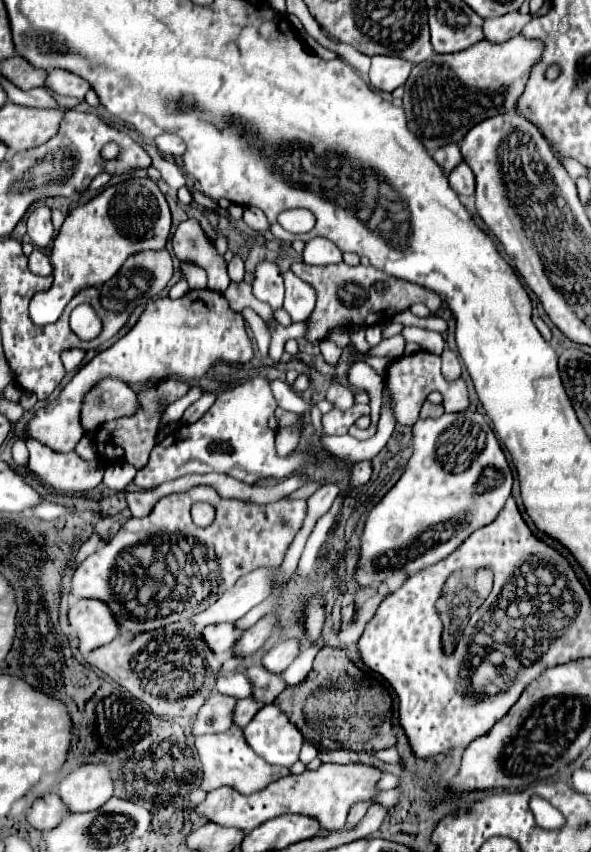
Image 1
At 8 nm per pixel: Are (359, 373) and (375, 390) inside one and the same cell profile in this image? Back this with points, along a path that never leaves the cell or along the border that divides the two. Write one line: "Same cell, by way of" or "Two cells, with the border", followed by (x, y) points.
Same cell, by way of (369, 381)

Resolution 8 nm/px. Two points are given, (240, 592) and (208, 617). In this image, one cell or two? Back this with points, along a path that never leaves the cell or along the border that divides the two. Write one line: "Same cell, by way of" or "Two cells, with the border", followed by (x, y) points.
Same cell, by way of (224, 608)

